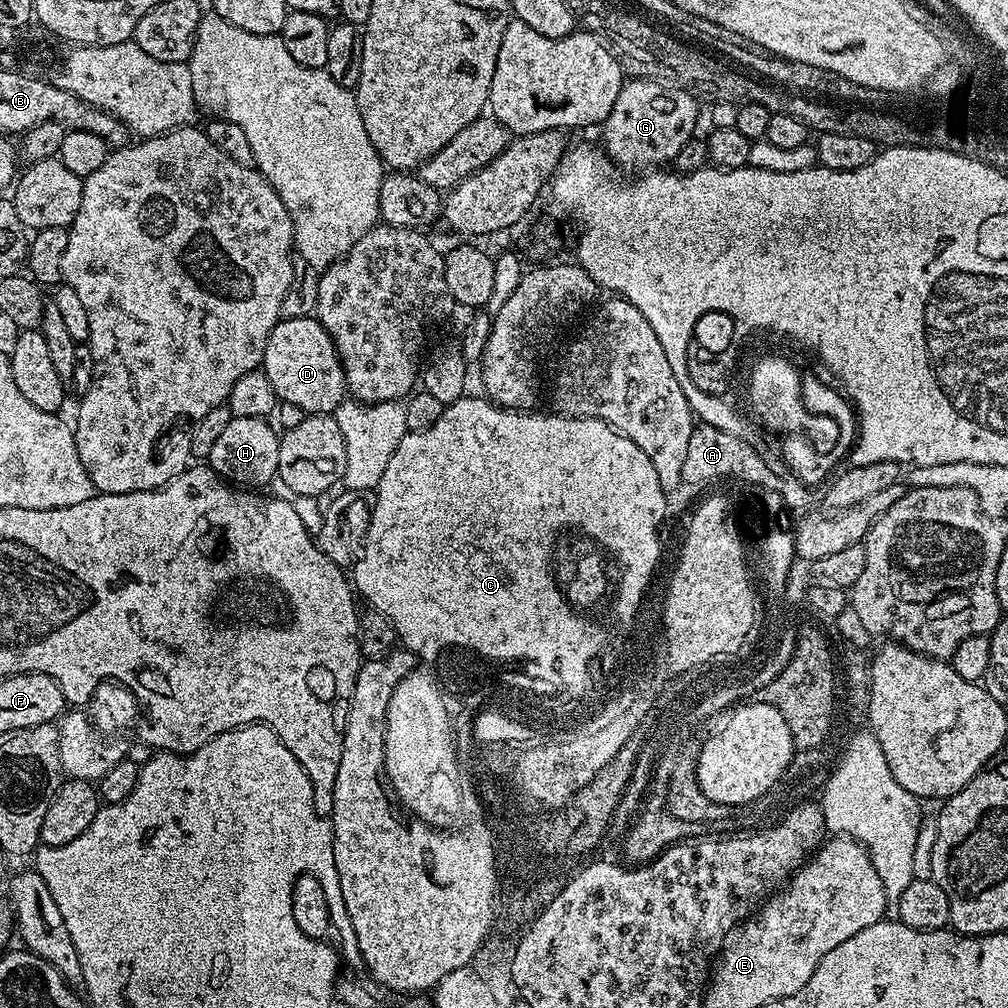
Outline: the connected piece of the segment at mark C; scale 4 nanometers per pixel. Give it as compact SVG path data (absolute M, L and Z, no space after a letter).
M465 394L453 404L445 407L442 418L438 418L438 422L434 422L434 426L430 426L430 430L425 432L407 431L398 442L398 450L394 450L389 464L386 465L386 470L382 474L382 482L378 482L378 486L374 489L376 505L372 508L372 521L368 524L368 537L364 540L364 553L361 556L359 553L354 564L354 569L356 568L354 588L363 599L365 596L372 603L369 605L375 611L383 614L395 626L399 643L408 651L413 652L421 661L425 660L427 656L432 656L432 652L436 652L436 648L444 648L444 644L472 644L472 648L480 648L480 652L489 652L491 656L505 656L508 660L527 658L532 667L532 672L537 672L539 676L544 676L548 680L556 680L559 684L573 684L577 690L580 690L584 688L584 683L588 680L588 667L591 666L592 659L596 655L597 659L605 651L606 645L604 643L608 640L608 631L611 628L620 628L623 624L631 625L637 619L648 586L658 572L656 563L660 560L660 523L663 522L664 511L668 508L667 502L664 501L666 493L662 482L658 482L658 474L654 471L654 465L650 462L650 458L646 458L646 454L642 454L642 450L638 450L638 446L634 446L634 442L630 442L630 438L626 438L606 422L582 418L581 416L551 415L543 416L540 410L502 408L493 404L483 395L471 396L471 394Z

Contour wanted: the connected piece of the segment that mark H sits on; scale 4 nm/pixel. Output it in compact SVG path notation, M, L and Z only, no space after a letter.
M233 416L230 426L222 430L218 442L208 451L207 467L213 468L221 478L244 490L264 490L277 479L278 446L280 436L277 429L265 417L242 418Z

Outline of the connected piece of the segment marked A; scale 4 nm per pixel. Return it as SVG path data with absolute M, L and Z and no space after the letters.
M697 423L690 434L690 446L686 449L684 484L706 486L712 478L742 479L746 483L754 483L760 487L772 489L777 493L782 504L785 504L788 508L793 508L796 514L811 509L808 507L815 500L818 500L817 489L804 484L795 474L786 475L788 477L779 476L759 456L760 454L757 449L751 448L746 442L742 442L742 438L734 438L734 434L726 434L726 430L718 430L718 426Z

